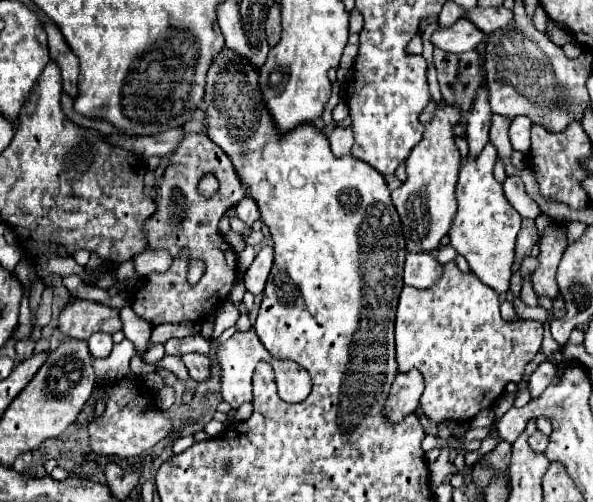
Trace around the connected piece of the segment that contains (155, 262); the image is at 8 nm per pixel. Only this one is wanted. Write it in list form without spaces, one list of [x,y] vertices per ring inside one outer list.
[[[146,250],[146,252],[140,252],[132,258],[134,262],[134,270],[140,274],[140,276],[146,276],[150,272],[158,272],[158,270],[168,270],[170,264],[172,264],[172,258],[168,252],[164,250]]]

